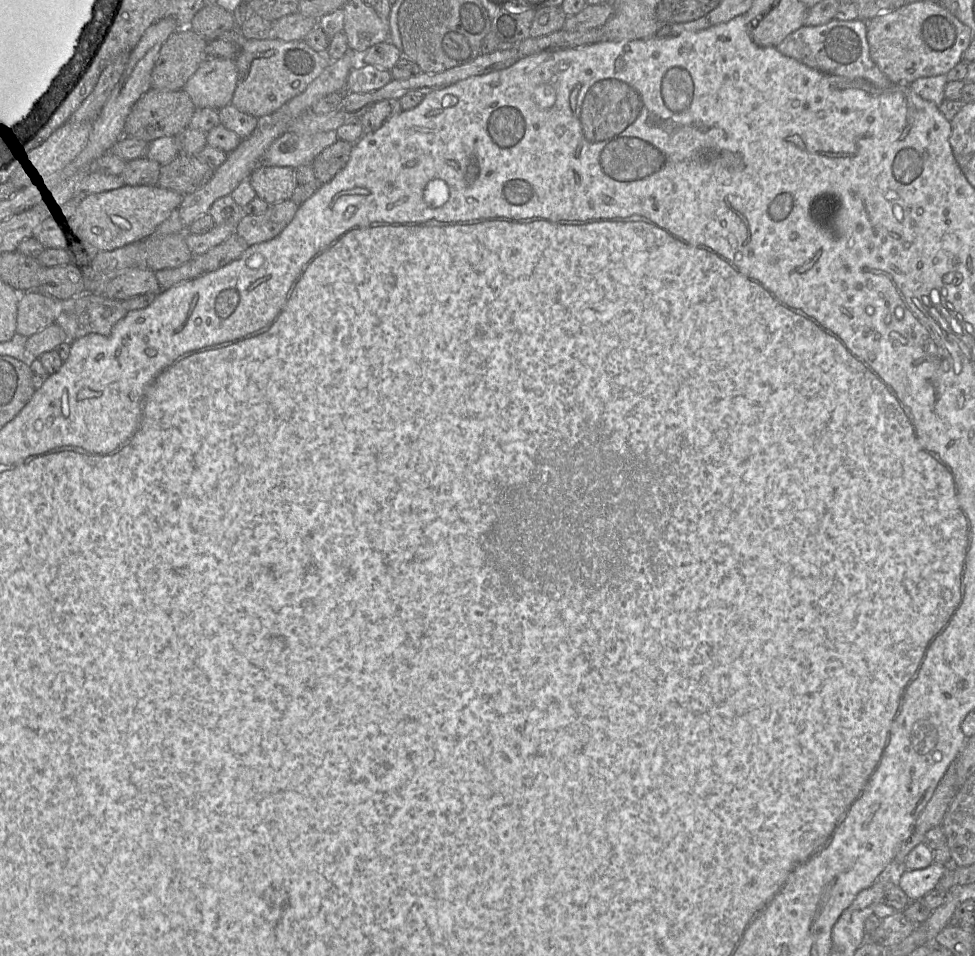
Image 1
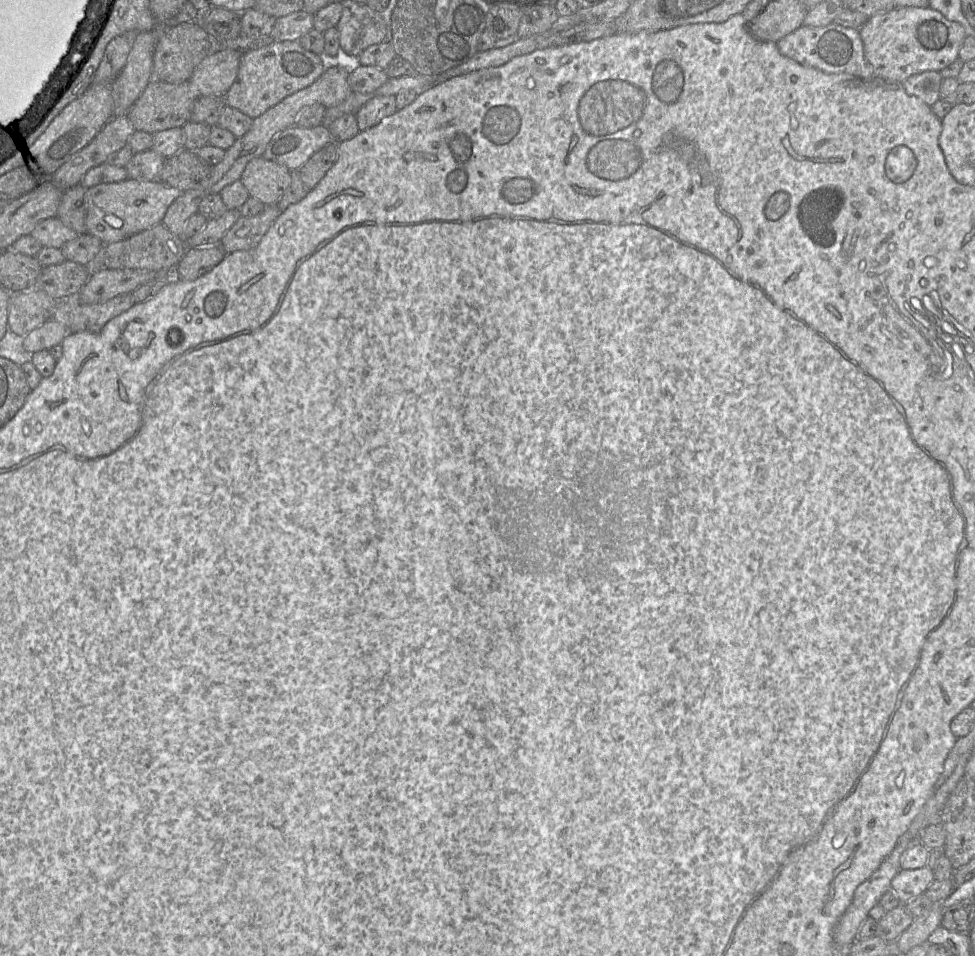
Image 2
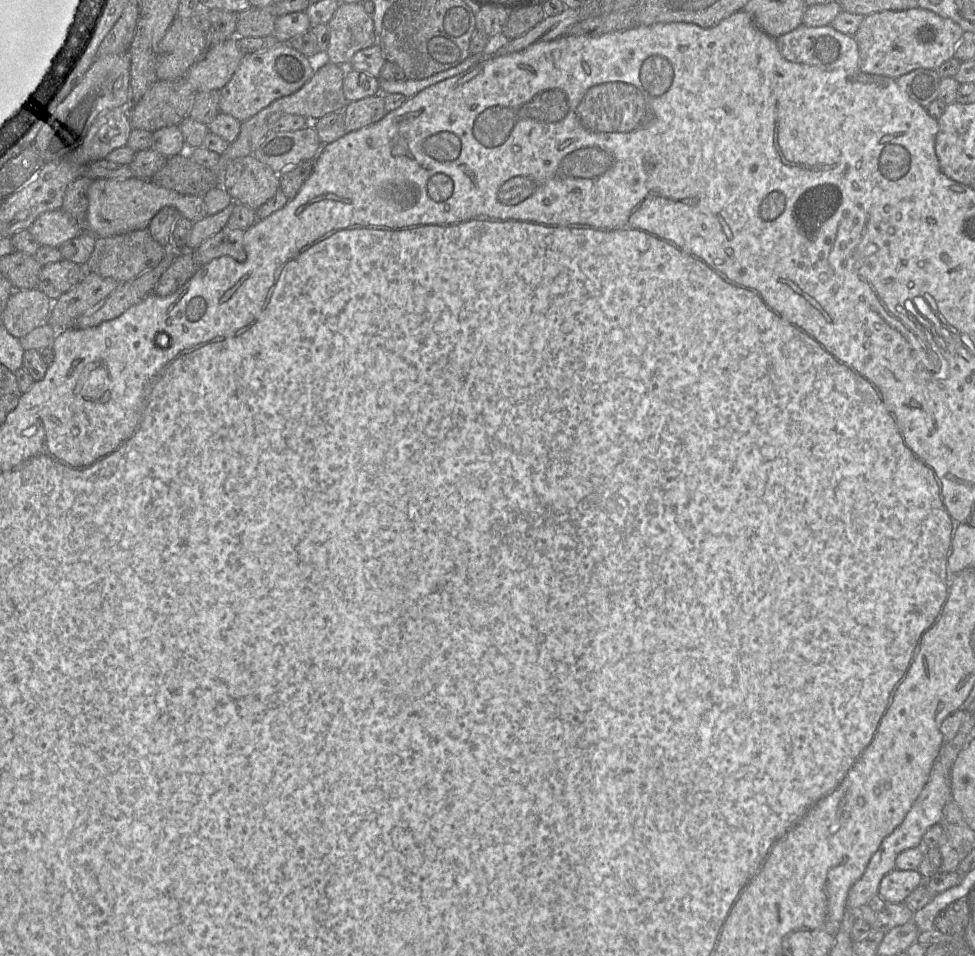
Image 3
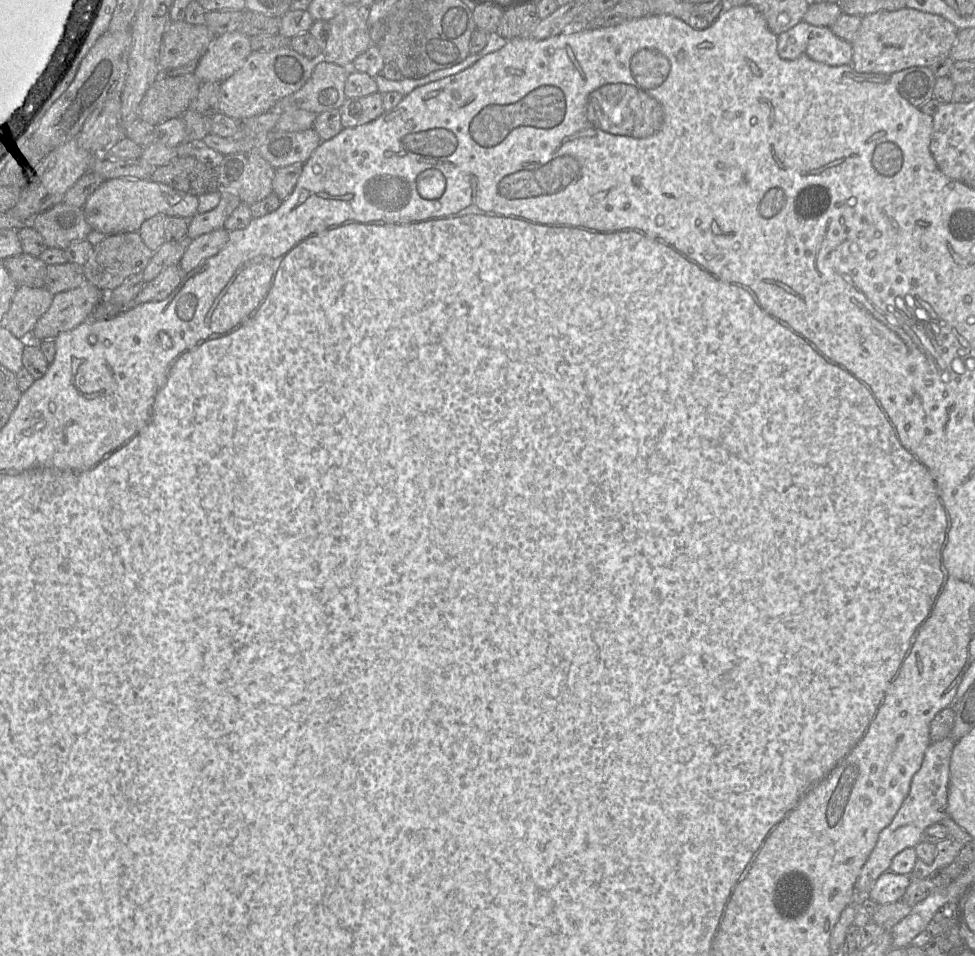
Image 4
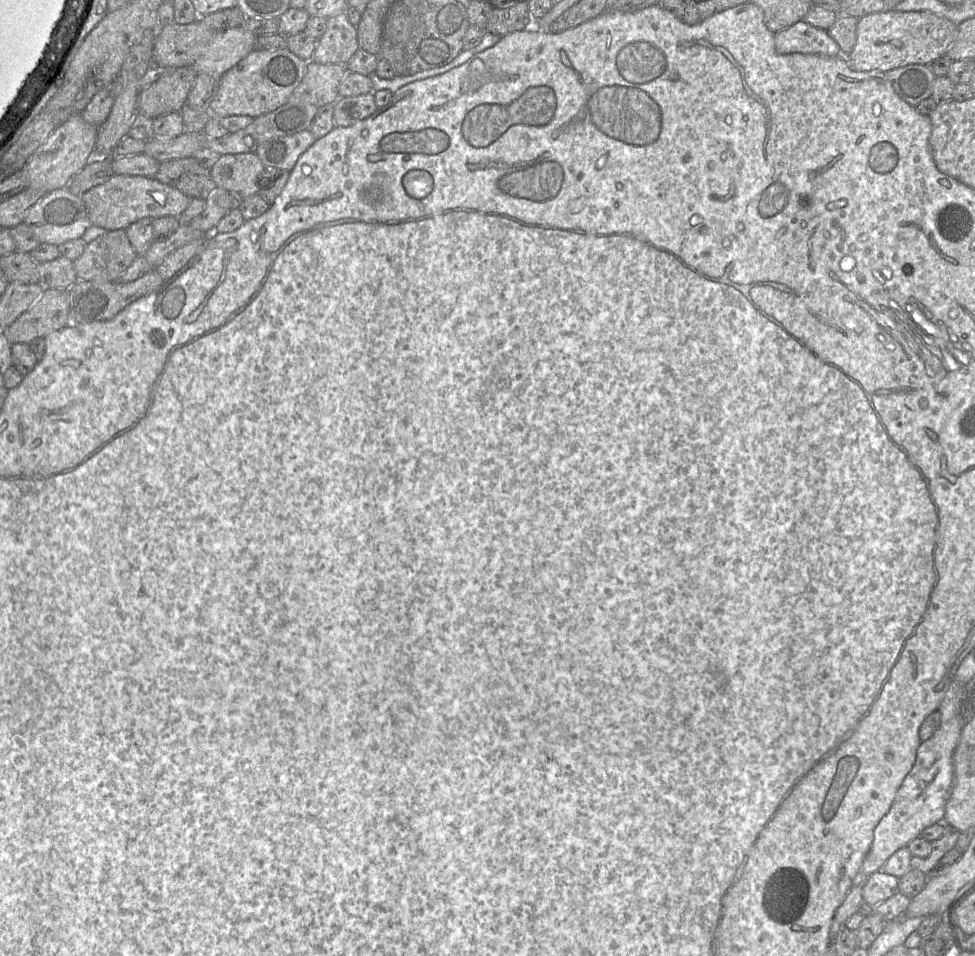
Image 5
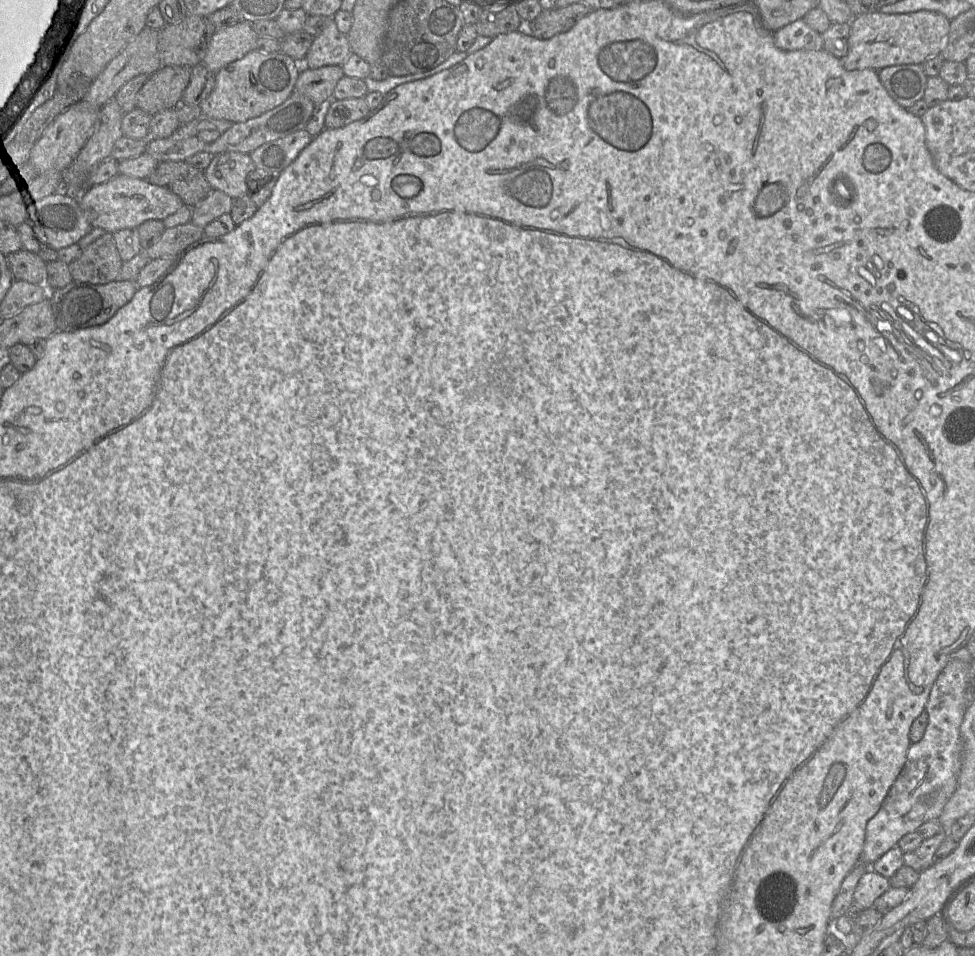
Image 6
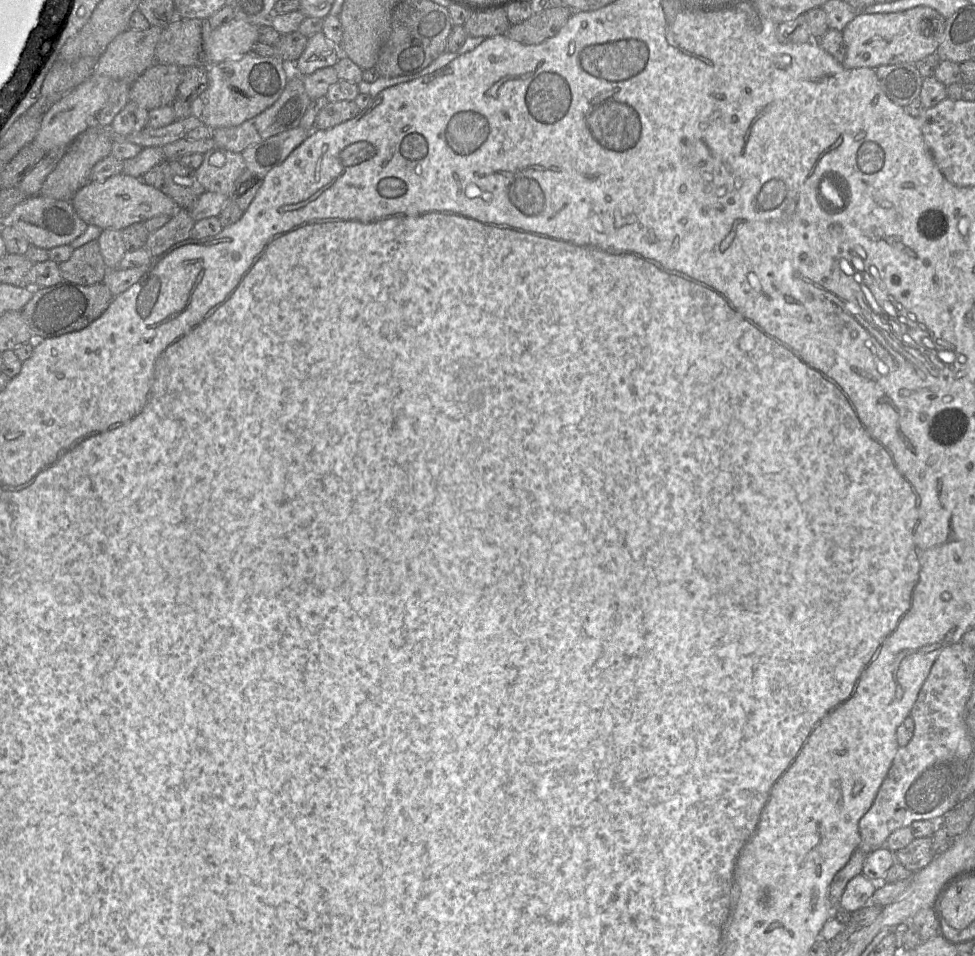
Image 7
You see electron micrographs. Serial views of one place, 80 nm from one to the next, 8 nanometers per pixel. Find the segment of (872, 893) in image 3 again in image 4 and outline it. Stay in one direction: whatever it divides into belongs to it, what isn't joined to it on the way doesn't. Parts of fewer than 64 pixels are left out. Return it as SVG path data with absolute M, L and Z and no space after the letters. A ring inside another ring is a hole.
M949 736L931 743L927 748L922 765L912 779L907 797L892 822L880 832L877 843L855 882L856 899L867 897L877 879L885 872L890 871L893 858L904 849L915 848L922 841L925 829L940 823L946 817L951 754L955 743Z

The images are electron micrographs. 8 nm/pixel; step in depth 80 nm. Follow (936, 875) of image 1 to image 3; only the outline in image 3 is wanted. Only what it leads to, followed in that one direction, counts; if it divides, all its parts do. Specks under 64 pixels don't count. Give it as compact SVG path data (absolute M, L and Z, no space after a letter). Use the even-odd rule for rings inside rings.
M894 869L882 878L878 895L887 903L901 903L924 881L918 870Z

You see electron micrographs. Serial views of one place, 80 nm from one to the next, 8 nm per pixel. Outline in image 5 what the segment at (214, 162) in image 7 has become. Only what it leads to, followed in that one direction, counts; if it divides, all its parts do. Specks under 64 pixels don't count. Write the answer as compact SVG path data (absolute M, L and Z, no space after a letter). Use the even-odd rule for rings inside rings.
M255 153L223 154L210 172L217 188L244 199L260 191L258 180L265 167Z

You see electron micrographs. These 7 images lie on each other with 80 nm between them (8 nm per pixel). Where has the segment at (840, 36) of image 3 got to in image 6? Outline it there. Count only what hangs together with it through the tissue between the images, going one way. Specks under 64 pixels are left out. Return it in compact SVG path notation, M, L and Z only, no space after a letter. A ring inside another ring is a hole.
M803 18L795 20L774 32L774 43L782 50L821 50L822 35L807 25Z

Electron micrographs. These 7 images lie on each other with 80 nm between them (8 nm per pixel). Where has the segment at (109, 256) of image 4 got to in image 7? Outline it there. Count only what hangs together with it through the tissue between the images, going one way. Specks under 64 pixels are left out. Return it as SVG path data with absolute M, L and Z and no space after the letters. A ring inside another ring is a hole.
M97 240L75 249L67 261L59 264L59 269L63 281L86 286L102 283L109 271Z

